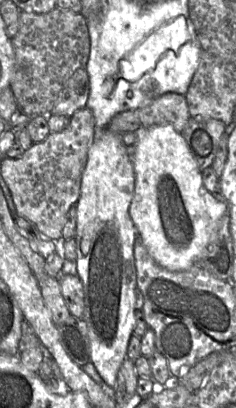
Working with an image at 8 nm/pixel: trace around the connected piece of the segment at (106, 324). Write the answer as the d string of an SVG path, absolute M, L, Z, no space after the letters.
M95 128L95 139L90 146L87 154L87 161L82 172L81 177L81 187L80 187L80 196L76 203L76 267L77 267L77 276L81 279L84 290L84 315L83 319L87 325L88 338L90 344L90 361L93 363L97 372L99 373L103 382L110 388L114 388L117 382L117 374L121 367L122 362L127 358L127 348L128 343L133 335L133 330L135 326L135 303L136 303L136 292L137 292L137 275L136 275L136 266L134 259L134 246L138 233L136 227L133 223L133 220L130 216L130 205L133 199L134 190L135 190L135 173L132 156L129 155L126 148L121 142L119 137L121 133L114 133L108 128L104 128L100 131L96 131Z

